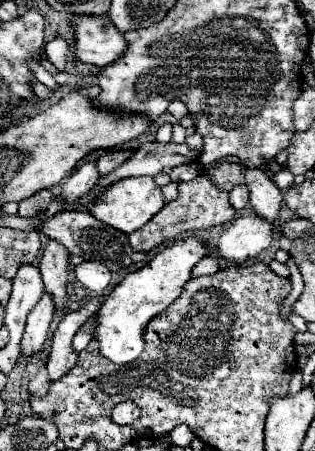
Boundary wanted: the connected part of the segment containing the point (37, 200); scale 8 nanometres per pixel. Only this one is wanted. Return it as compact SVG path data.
M49 189L41 191L41 193L35 193L33 197L19 203L19 215L21 217L35 217L35 215L47 211L51 201L53 201L53 193Z

